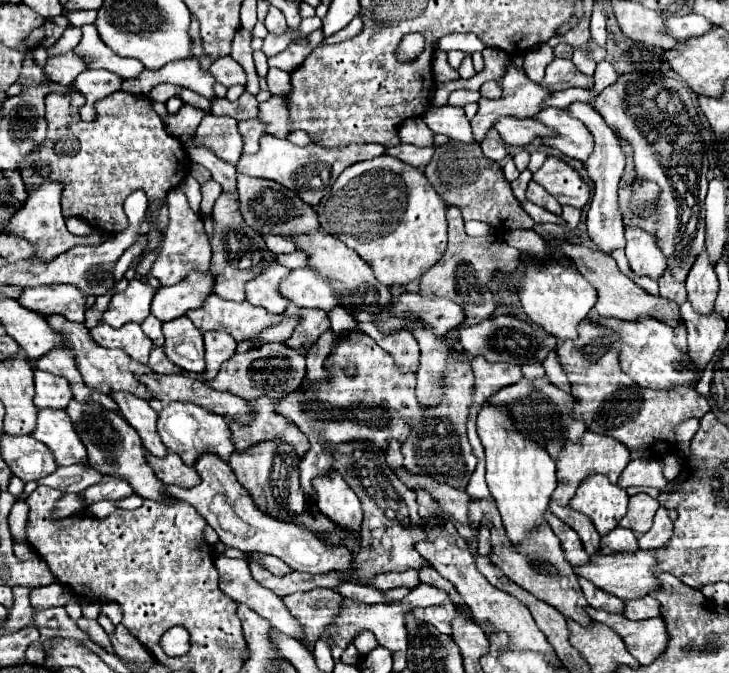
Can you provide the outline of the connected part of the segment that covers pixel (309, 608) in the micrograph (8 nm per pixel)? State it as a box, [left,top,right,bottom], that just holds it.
[283,588,343,644]

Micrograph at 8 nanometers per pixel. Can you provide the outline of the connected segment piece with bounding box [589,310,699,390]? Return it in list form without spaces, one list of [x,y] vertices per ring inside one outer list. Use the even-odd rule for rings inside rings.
[[[591,310],[589,320],[613,328],[621,334],[621,368],[643,388],[651,390],[679,390],[679,388],[693,388],[699,376],[697,364],[691,360],[687,350],[681,350],[675,344],[675,328],[661,324],[649,316],[641,316],[637,322],[625,322],[617,318],[603,318]]]

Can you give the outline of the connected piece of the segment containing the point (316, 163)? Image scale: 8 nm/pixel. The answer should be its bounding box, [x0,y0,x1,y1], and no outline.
[237,134,385,206]

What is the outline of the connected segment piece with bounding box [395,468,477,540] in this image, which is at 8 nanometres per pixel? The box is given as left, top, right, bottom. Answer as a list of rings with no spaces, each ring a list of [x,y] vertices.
[[[405,468],[395,472],[411,490],[415,488],[427,488],[431,492],[431,496],[435,500],[439,500],[443,504],[443,510],[449,512],[451,520],[455,522],[459,534],[465,540],[475,540],[477,538],[477,530],[469,524],[469,506],[471,506],[471,496],[463,490],[451,488],[449,484],[439,484],[435,482],[431,476],[415,476],[409,474]]]

